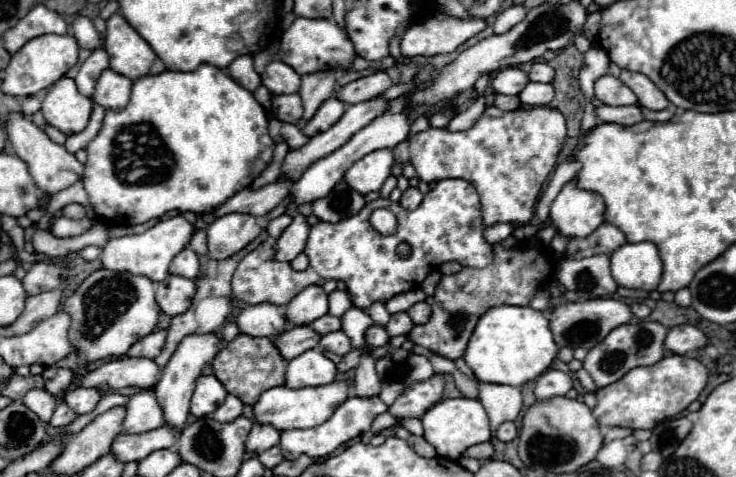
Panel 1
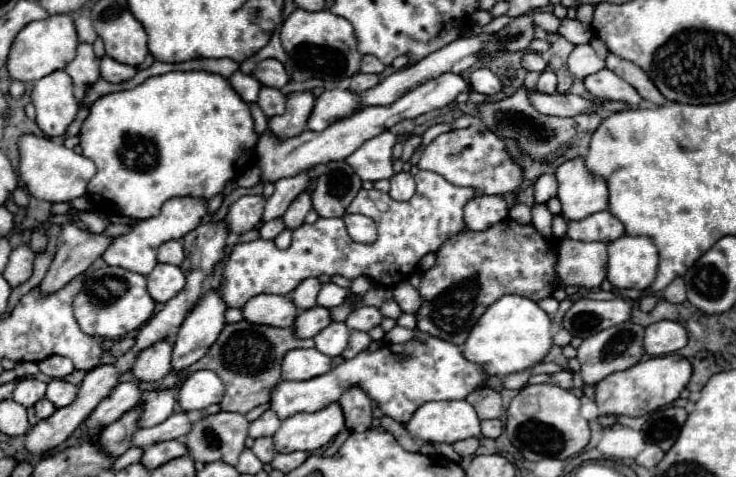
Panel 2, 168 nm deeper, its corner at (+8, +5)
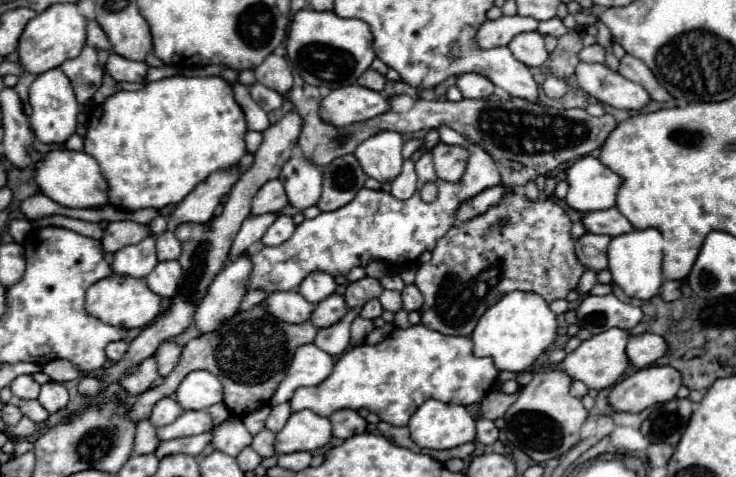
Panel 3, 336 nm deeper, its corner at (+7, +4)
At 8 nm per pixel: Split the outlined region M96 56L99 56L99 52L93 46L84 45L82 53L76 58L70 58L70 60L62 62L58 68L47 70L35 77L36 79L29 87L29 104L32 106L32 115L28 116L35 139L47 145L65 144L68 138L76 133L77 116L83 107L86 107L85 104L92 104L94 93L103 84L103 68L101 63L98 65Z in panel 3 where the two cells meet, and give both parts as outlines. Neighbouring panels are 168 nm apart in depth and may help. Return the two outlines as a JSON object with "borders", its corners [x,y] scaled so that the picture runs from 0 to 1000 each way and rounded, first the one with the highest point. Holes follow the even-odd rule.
{"borders":[[[[114,94],[107,117],[95,122],[80,138],[98,174],[103,212],[113,224],[125,218],[128,195],[140,176],[140,143],[137,132],[133,136],[130,117],[135,117],[135,109],[126,96]]],[[[82,140],[64,147],[48,164],[39,182],[43,241],[38,243],[48,291],[64,304],[88,302],[92,289],[103,279],[105,243],[113,222],[103,212],[98,174]]]]}

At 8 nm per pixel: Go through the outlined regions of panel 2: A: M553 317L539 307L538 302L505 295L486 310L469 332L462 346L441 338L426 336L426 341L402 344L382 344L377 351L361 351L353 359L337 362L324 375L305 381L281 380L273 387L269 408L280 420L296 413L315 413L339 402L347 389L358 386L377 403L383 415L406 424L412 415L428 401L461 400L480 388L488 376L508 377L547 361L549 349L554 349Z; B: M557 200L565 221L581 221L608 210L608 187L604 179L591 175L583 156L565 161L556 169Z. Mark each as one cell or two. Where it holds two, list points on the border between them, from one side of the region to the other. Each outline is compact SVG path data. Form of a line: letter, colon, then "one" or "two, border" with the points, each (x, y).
A: two, border (460, 346), (462, 354), (468, 360), (477, 364), (487, 376)
B: one

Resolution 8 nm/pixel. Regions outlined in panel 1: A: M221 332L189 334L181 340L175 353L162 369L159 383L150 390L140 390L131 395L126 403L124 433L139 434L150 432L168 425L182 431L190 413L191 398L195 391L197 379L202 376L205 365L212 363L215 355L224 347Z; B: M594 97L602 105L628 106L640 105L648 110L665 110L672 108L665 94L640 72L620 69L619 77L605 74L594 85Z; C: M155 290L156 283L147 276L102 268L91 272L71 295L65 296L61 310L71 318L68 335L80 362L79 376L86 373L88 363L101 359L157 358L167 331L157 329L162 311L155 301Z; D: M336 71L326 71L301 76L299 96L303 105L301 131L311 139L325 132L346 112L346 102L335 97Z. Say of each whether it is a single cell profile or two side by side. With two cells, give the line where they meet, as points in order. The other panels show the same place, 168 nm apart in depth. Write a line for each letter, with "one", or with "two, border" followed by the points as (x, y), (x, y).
A: two, border (152, 388), (153, 395), (162, 408), (166, 424)
B: two, border (617, 77), (636, 95), (638, 104)
C: two, border (156, 329), (139, 337), (128, 348), (126, 356)
D: two, border (334, 96), (329, 97), (309, 119), (303, 122)

